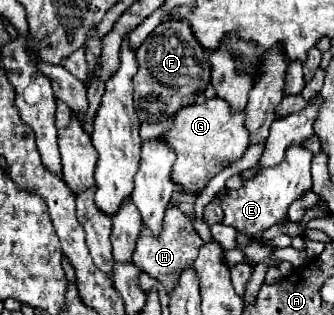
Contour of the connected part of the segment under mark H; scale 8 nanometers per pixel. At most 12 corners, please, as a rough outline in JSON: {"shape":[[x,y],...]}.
{"shape":[[170,206],[160,236],[142,228],[134,264],[170,294],[202,238]]}

